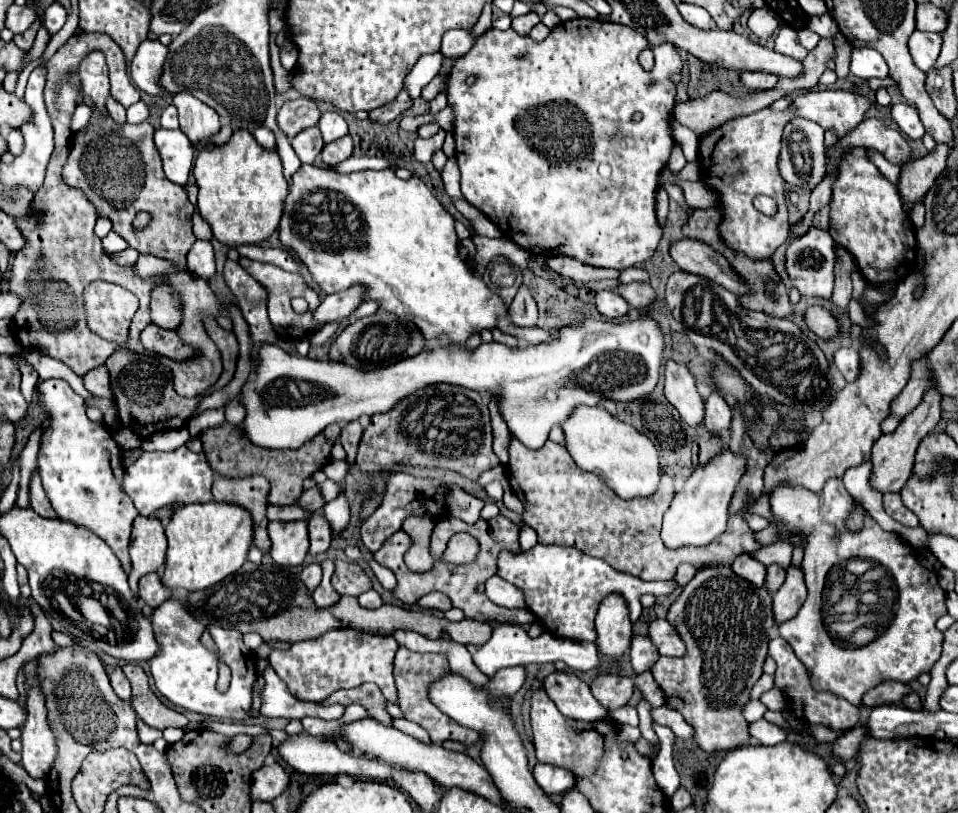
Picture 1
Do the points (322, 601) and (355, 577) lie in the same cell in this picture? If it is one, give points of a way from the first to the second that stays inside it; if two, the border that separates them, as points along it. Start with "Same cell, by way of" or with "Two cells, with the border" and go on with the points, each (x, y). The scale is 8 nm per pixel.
Two cells, with the border (334, 561), (335, 569), (332, 575), (331, 584), (340, 595)

